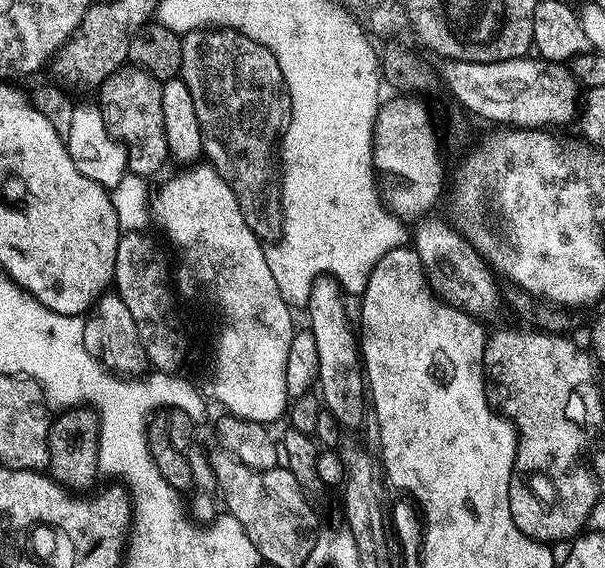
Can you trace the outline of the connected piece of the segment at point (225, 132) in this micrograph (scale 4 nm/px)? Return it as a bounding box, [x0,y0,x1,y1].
[179,26,291,245]

